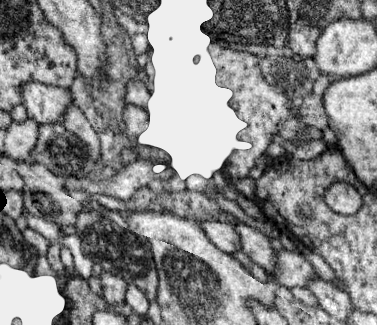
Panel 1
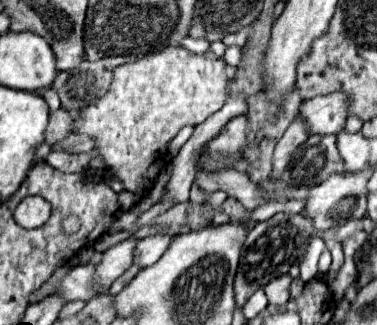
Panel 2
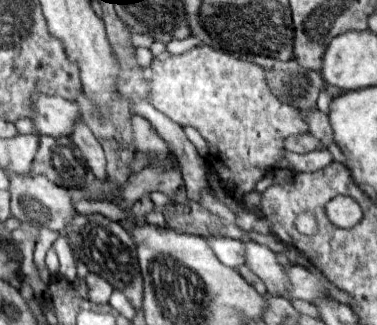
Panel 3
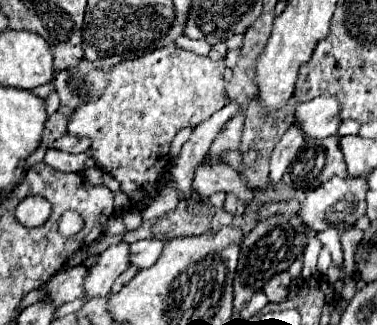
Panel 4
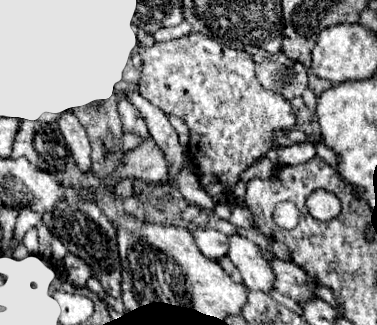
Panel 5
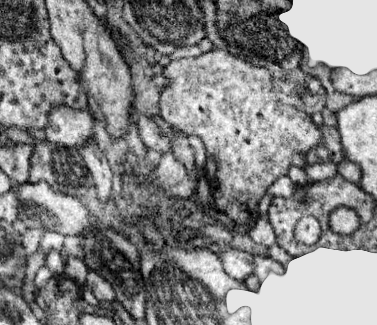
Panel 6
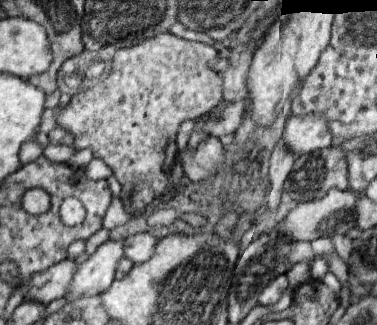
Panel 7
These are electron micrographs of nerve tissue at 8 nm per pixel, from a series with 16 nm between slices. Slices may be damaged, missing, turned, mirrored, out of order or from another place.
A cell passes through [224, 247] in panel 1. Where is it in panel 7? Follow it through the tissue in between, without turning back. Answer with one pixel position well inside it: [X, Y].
[137, 249]

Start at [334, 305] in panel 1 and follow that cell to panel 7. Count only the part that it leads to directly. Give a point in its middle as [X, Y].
[26, 313]

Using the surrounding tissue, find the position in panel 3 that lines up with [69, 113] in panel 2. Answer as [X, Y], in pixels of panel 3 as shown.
[307, 113]

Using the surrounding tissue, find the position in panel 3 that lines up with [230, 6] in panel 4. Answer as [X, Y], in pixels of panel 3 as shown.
[146, 6]

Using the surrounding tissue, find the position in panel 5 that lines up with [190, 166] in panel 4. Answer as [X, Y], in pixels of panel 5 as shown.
[169, 153]

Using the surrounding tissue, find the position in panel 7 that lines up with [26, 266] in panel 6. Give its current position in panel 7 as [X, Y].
[348, 272]

